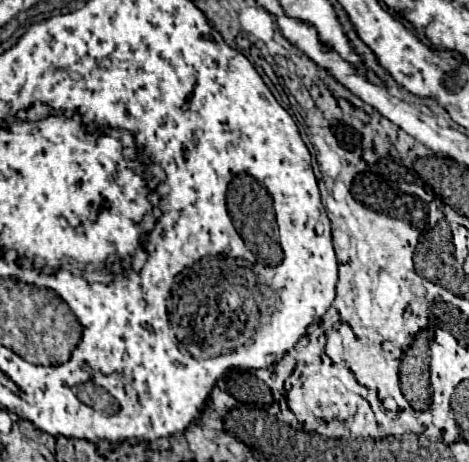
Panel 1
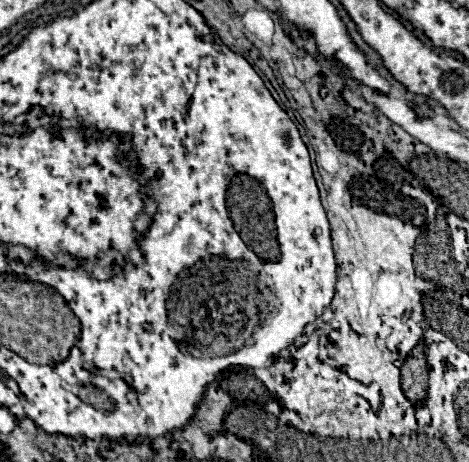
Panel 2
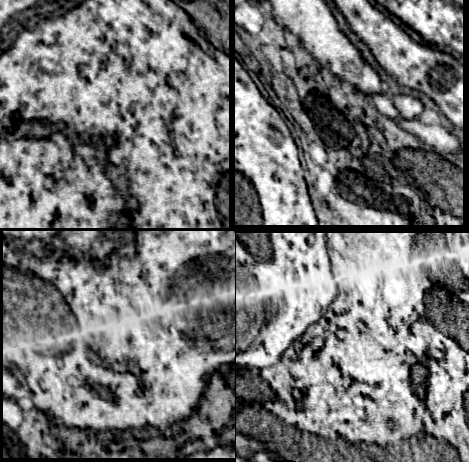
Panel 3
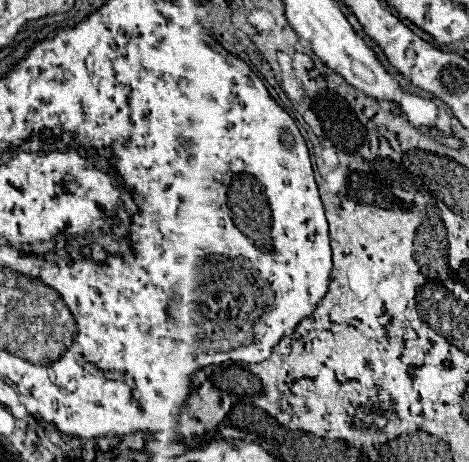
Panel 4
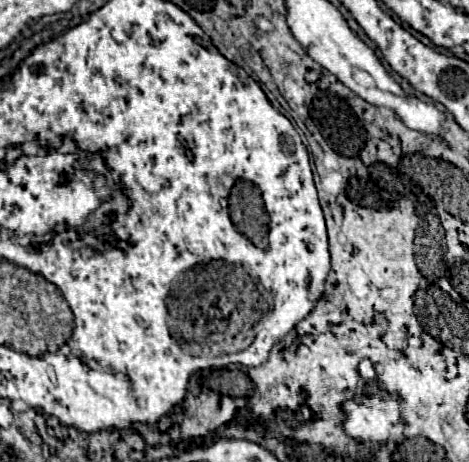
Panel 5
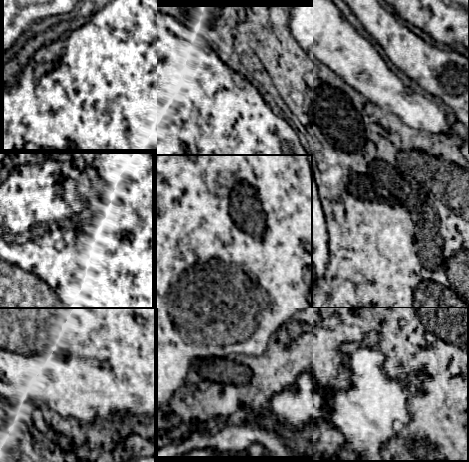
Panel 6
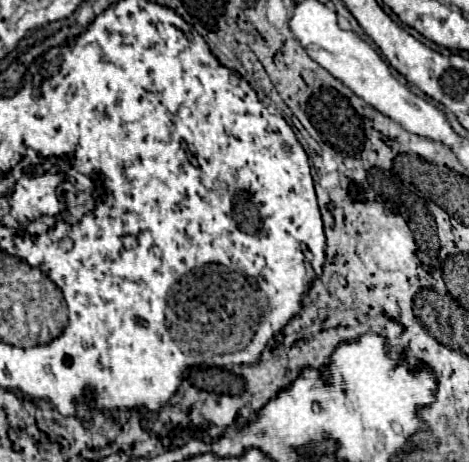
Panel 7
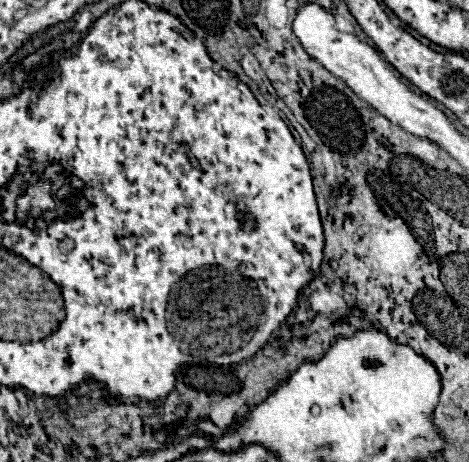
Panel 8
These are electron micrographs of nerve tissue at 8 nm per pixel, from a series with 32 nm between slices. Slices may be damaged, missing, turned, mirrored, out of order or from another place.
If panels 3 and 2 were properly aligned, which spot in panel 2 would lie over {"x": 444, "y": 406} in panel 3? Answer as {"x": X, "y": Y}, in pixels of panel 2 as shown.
{"x": 437, "y": 406}

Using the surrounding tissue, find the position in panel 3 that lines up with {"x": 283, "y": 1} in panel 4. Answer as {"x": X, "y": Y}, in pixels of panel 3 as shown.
{"x": 271, "y": 0}

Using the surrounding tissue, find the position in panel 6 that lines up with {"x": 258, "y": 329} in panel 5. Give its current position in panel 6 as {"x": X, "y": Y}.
{"x": 261, "y": 319}

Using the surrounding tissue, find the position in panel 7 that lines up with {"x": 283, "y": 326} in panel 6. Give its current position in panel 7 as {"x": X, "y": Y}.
{"x": 280, "y": 336}

